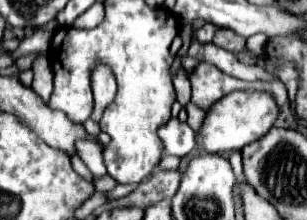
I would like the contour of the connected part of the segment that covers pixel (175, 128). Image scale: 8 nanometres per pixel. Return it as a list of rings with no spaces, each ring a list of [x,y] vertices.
[[[171,118],[157,130],[157,136],[163,144],[163,152],[169,156],[185,156],[195,148],[195,136],[189,124]]]

